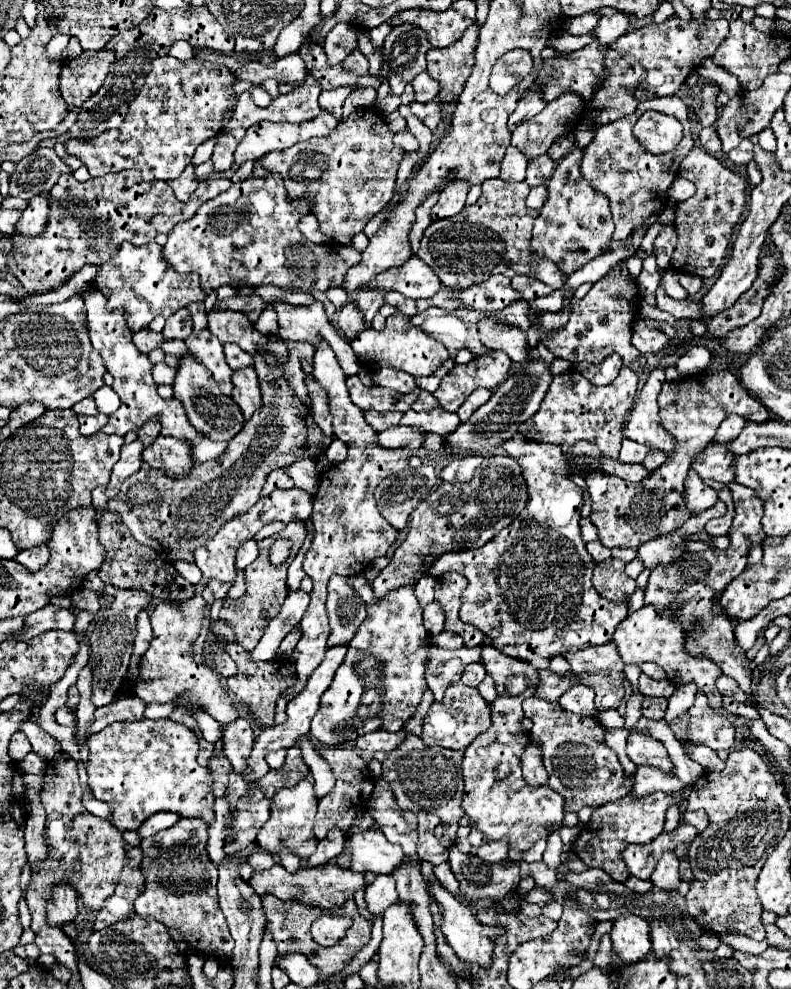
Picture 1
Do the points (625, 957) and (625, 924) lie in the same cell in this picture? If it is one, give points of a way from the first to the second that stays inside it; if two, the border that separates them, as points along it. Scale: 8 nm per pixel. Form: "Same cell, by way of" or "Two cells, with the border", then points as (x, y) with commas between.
Same cell, by way of (637, 945)

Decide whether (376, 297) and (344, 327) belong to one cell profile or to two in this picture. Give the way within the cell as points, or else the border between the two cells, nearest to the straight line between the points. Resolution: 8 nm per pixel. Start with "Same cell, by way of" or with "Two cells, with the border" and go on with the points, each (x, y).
Two cells, with the border (353, 300), (356, 304), (357, 310), (361, 313), (361, 318), (363, 318), (365, 323), (365, 328)

